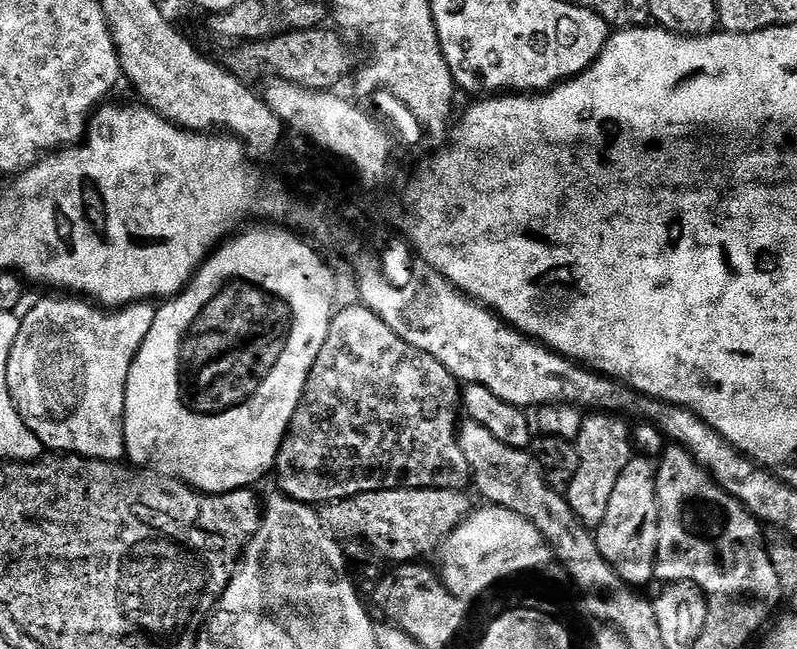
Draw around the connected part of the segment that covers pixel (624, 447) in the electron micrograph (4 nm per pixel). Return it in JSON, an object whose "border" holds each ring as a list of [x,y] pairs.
{"border":[[[602,411],[585,415],[582,430],[574,441],[578,454],[578,472],[574,474],[574,482],[570,482],[566,495],[570,510],[574,510],[574,514],[589,530],[595,530],[602,518],[606,518],[614,486],[634,455],[630,424],[624,420],[627,419],[623,415]]]}

